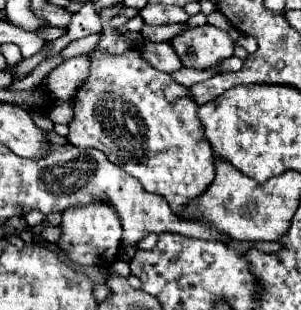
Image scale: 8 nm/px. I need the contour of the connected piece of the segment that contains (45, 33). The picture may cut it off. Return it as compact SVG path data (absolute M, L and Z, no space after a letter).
M46 27L35 31L36 35L39 35L44 41L54 41L63 35L65 35L67 29L57 28L57 27Z

